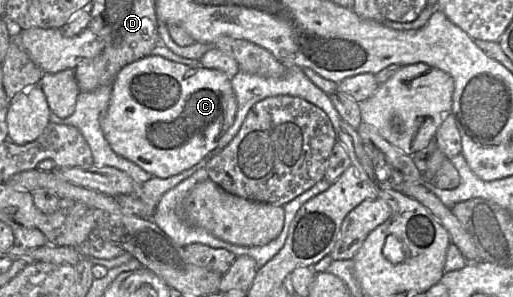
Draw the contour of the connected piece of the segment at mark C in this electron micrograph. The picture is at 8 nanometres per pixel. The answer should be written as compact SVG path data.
M148 55L124 66L117 74L101 129L118 155L160 178L197 164L214 149L237 112L231 78L216 69L193 68Z

